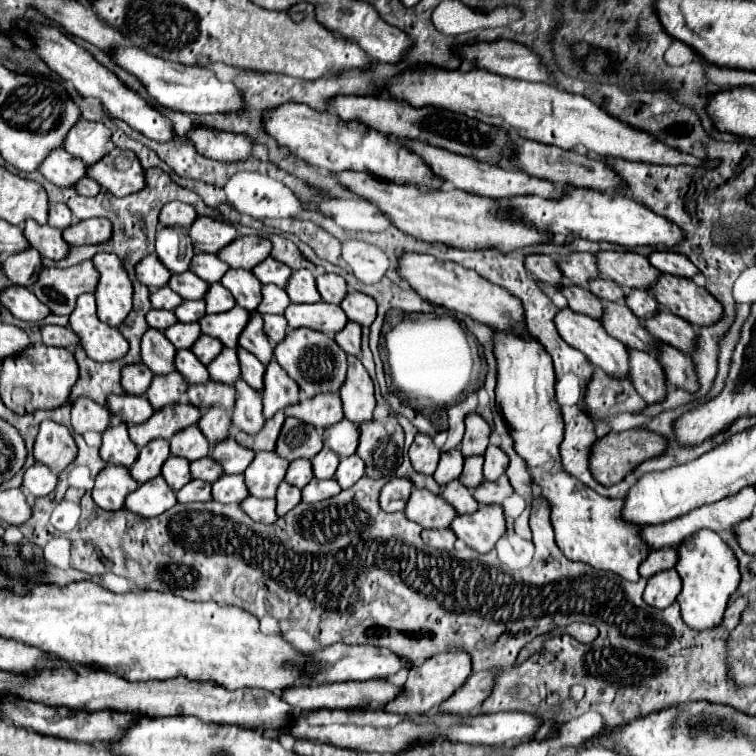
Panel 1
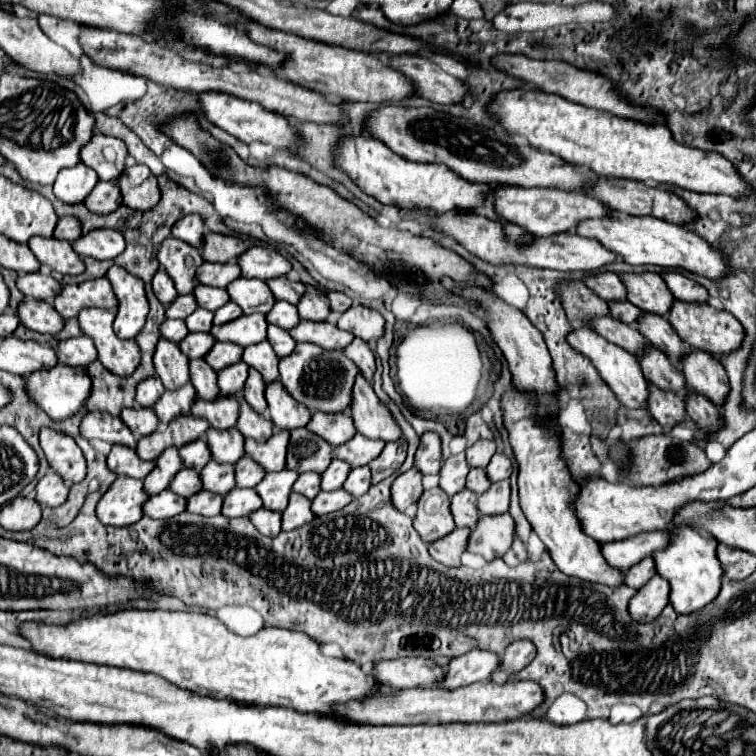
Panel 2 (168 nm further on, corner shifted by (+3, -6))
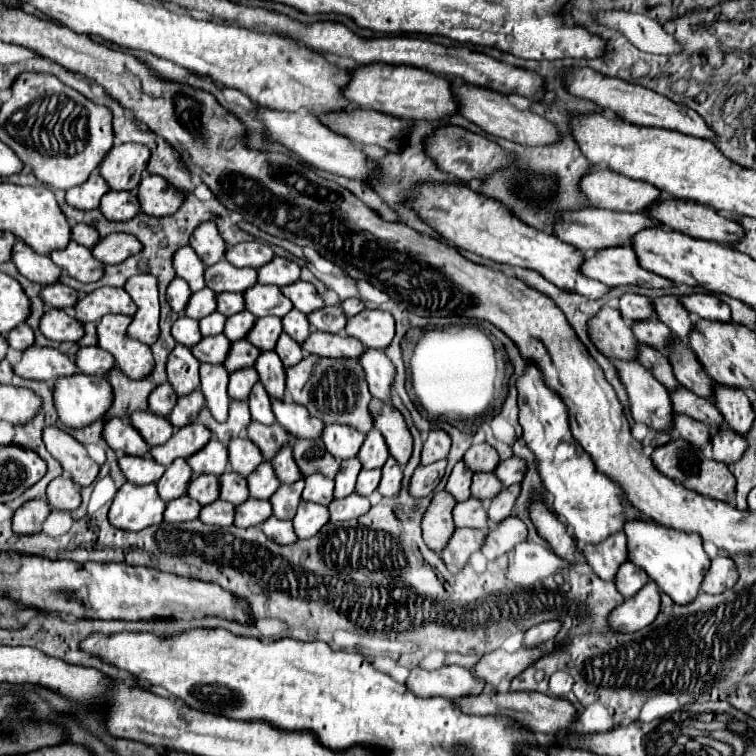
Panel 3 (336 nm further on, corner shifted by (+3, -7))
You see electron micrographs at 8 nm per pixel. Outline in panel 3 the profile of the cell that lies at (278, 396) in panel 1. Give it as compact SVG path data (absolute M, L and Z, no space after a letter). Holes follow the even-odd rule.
M273 398L273 412L277 422L291 434L297 438L317 438L321 434L321 420L313 418L307 408L303 408L301 404L293 402L293 400L277 400Z

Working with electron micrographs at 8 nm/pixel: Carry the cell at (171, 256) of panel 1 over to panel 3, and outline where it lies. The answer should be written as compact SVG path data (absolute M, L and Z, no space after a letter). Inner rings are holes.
M191 246L177 248L177 252L173 254L173 270L189 284L191 292L205 288L205 280L203 280L205 264L199 260L199 256L193 252Z

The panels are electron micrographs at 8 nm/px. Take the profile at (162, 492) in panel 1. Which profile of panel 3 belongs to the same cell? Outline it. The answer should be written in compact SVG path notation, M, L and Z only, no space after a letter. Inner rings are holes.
M181 496L177 500L167 502L167 508L163 512L163 520L165 522L185 522L185 520L195 520L199 516L201 504L197 504L195 500L191 500L189 496Z

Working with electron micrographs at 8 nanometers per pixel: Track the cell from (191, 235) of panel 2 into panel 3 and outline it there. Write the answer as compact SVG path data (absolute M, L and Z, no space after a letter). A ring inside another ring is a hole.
M211 220L201 222L193 230L193 234L189 238L189 246L193 246L193 250L197 252L197 256L201 258L201 262L205 266L217 264L225 254L225 242L219 236L219 232Z

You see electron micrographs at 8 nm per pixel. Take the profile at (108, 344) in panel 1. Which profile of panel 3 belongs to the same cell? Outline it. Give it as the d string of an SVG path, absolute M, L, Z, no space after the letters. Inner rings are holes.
M105 314L97 322L97 338L99 346L115 358L115 366L125 376L139 380L149 376L153 370L153 356L149 352L149 346L125 336L129 320L129 316L121 314Z

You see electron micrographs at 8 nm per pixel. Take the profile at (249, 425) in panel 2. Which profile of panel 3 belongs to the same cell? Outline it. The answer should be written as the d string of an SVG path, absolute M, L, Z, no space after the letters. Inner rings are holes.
M251 420L249 428L247 428L247 438L253 440L257 444L257 448L261 448L265 460L273 458L273 452L277 452L277 448L285 442L289 442L289 434L275 422L273 426L265 426L261 422Z

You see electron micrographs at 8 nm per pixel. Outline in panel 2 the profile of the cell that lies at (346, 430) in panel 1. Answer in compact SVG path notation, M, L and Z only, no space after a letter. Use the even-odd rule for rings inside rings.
M355 435L349 443L343 443L341 447L335 449L337 457L347 461L351 467L363 467L377 459L377 455L383 451L385 443L379 439L367 439L363 435Z

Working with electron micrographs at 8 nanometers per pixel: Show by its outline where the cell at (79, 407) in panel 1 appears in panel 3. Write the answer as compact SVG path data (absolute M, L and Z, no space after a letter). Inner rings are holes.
M111 418L103 426L103 440L117 452L117 454L133 454L133 456L145 456L149 448L145 448L145 442L137 432L133 432L133 426L127 420Z

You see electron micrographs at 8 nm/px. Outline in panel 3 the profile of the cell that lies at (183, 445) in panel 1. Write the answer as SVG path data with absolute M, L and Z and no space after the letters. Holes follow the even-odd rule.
M215 436L201 448L201 452L195 452L189 456L187 464L191 466L193 474L215 474L219 476L221 472L227 470L227 446L221 444Z

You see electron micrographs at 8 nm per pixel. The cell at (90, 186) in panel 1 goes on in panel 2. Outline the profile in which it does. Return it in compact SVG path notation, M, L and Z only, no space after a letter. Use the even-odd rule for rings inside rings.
M99 181L97 187L91 191L91 195L85 199L85 205L89 211L99 215L109 215L121 207L121 189L117 183L103 183Z

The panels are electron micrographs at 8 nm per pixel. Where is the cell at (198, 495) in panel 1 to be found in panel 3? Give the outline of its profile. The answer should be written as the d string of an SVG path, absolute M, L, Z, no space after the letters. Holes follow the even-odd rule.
M215 500L213 504L205 504L199 512L199 520L205 524L217 524L217 526L229 526L233 524L233 504L225 500Z

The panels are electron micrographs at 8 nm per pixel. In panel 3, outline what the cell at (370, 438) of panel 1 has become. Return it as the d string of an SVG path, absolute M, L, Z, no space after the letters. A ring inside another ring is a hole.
M389 456L385 466L381 468L381 472L383 472L383 476L381 476L377 490L381 492L381 496L397 496L397 492L401 488L401 480L403 480L403 470L401 470L399 462L393 456Z

